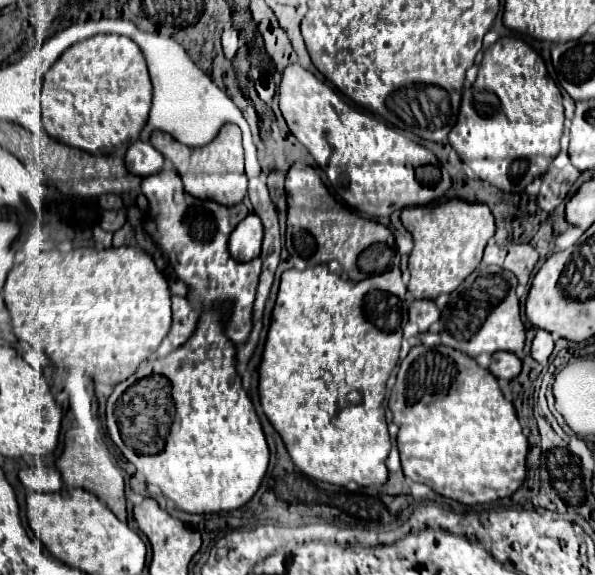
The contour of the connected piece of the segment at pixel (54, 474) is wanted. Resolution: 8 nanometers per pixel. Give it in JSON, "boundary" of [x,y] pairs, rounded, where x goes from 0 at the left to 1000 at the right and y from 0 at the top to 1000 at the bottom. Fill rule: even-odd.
{"boundary":[[[49,809],[42,819],[32,823],[35,840],[45,850],[55,854],[99,854],[103,850],[103,823],[92,812],[72,812],[72,809]]]}

